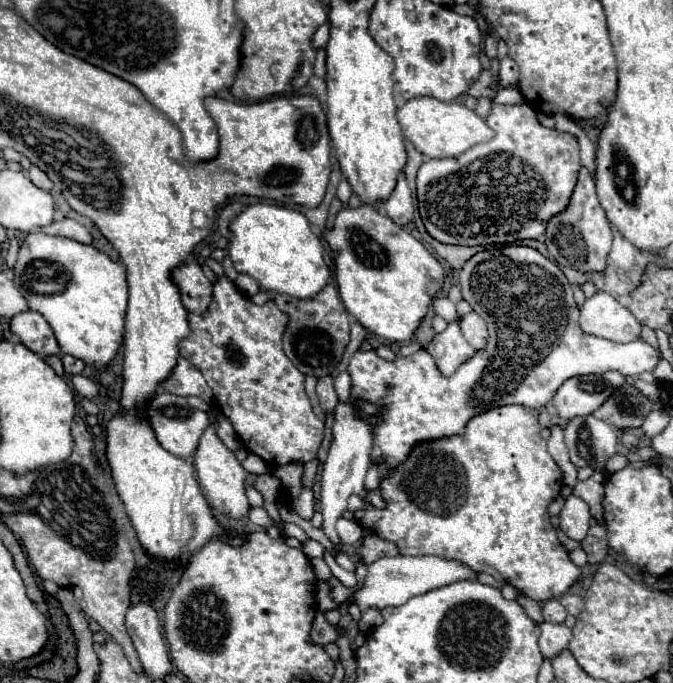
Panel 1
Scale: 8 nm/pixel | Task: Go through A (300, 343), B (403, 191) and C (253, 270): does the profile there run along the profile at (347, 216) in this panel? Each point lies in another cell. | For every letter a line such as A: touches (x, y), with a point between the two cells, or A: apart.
A: touches (341, 300)
B: touches (391, 218)
C: touches (323, 240)

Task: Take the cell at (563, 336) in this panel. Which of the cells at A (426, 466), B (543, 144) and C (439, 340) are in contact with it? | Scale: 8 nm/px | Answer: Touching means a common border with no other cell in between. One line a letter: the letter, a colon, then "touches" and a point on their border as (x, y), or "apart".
A: touches (464, 428)
B: touches (503, 244)
C: touches (437, 366)

